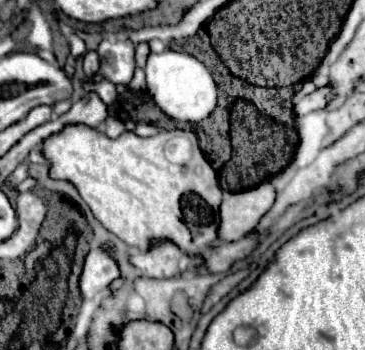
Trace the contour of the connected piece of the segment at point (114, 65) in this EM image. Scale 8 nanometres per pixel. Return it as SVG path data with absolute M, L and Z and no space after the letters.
M103 39L99 49L99 61L101 61L101 75L119 85L129 85L133 71L135 71L135 45L125 39L125 41L107 41Z

